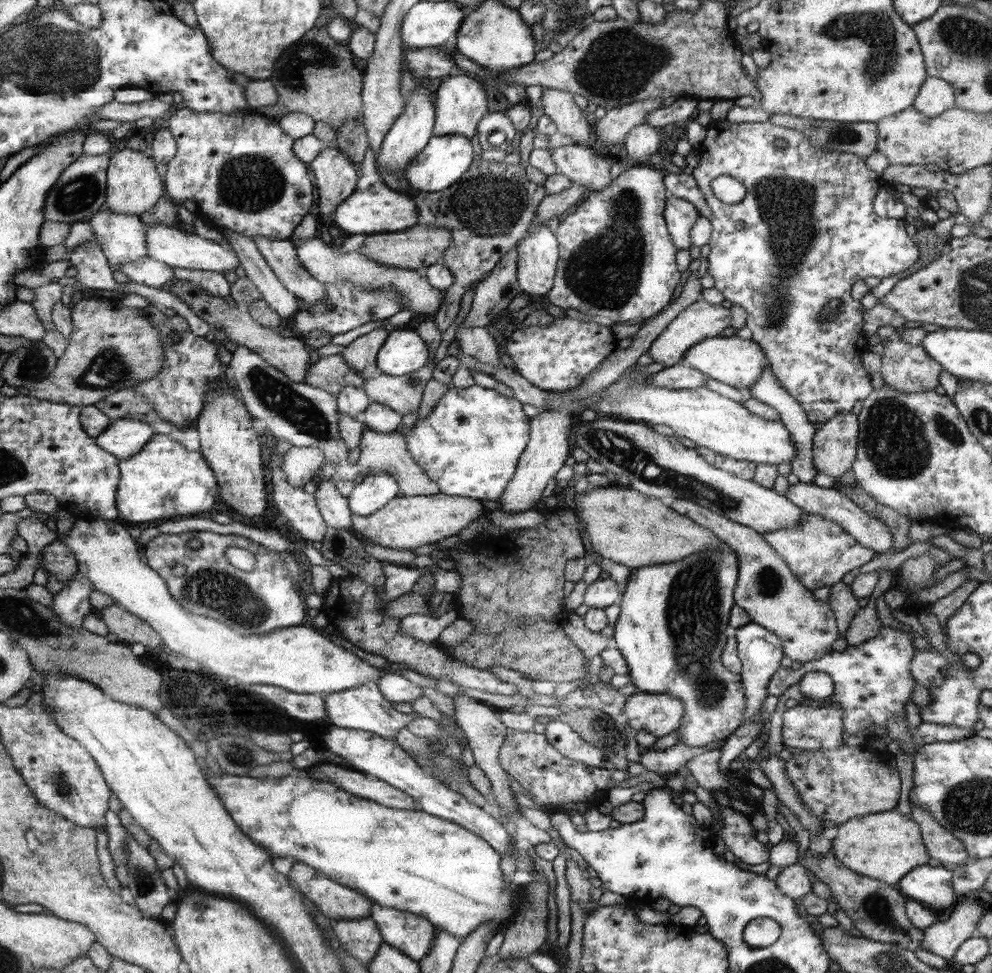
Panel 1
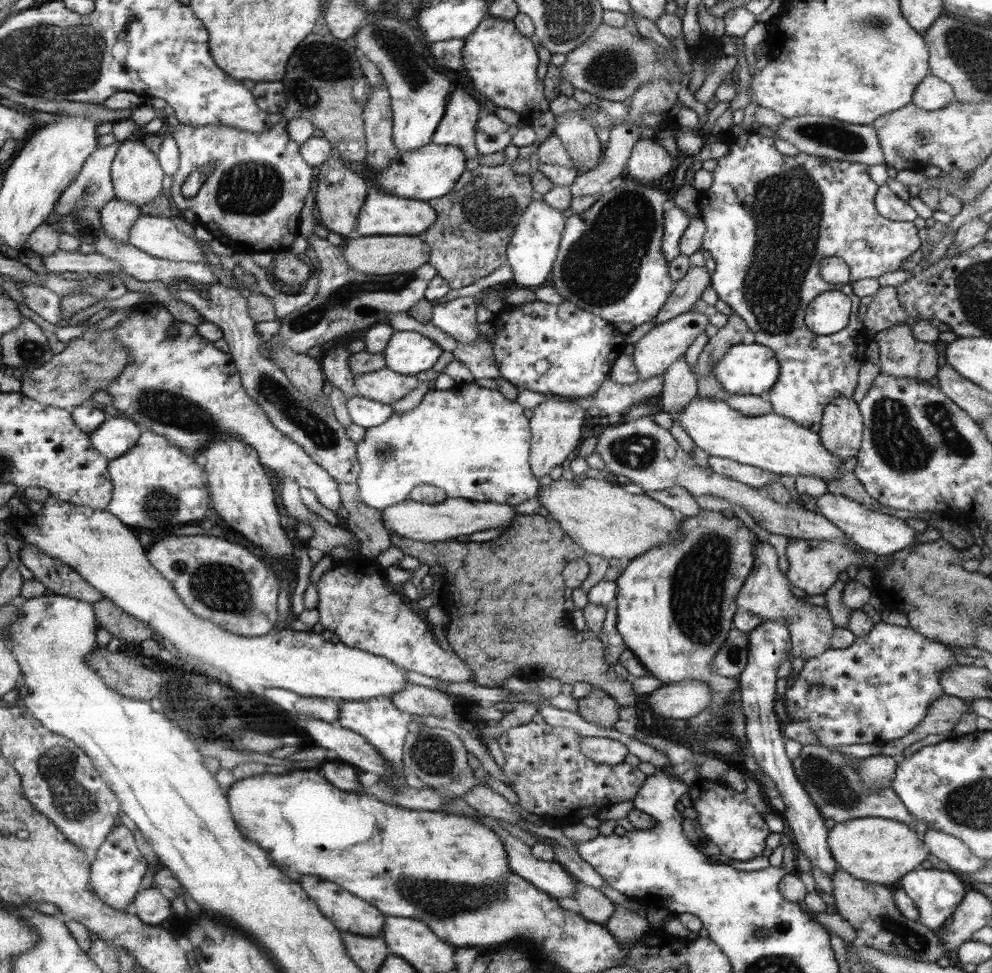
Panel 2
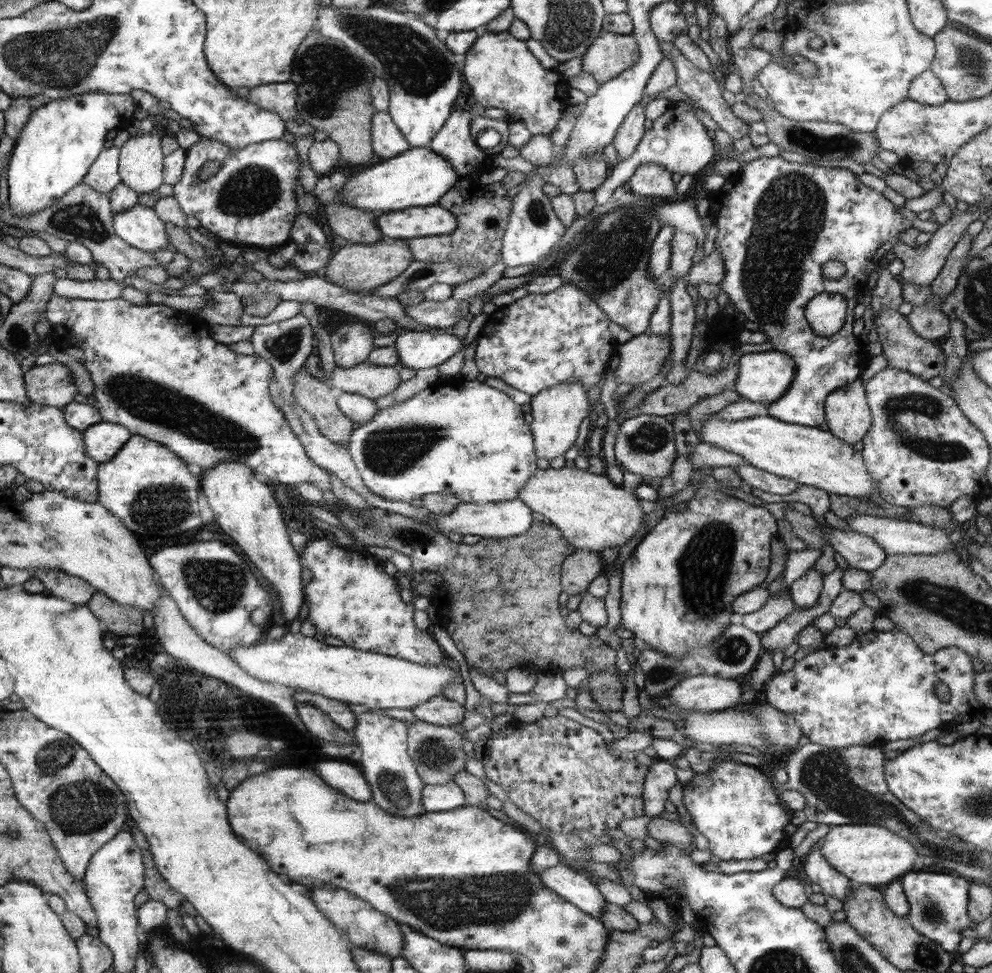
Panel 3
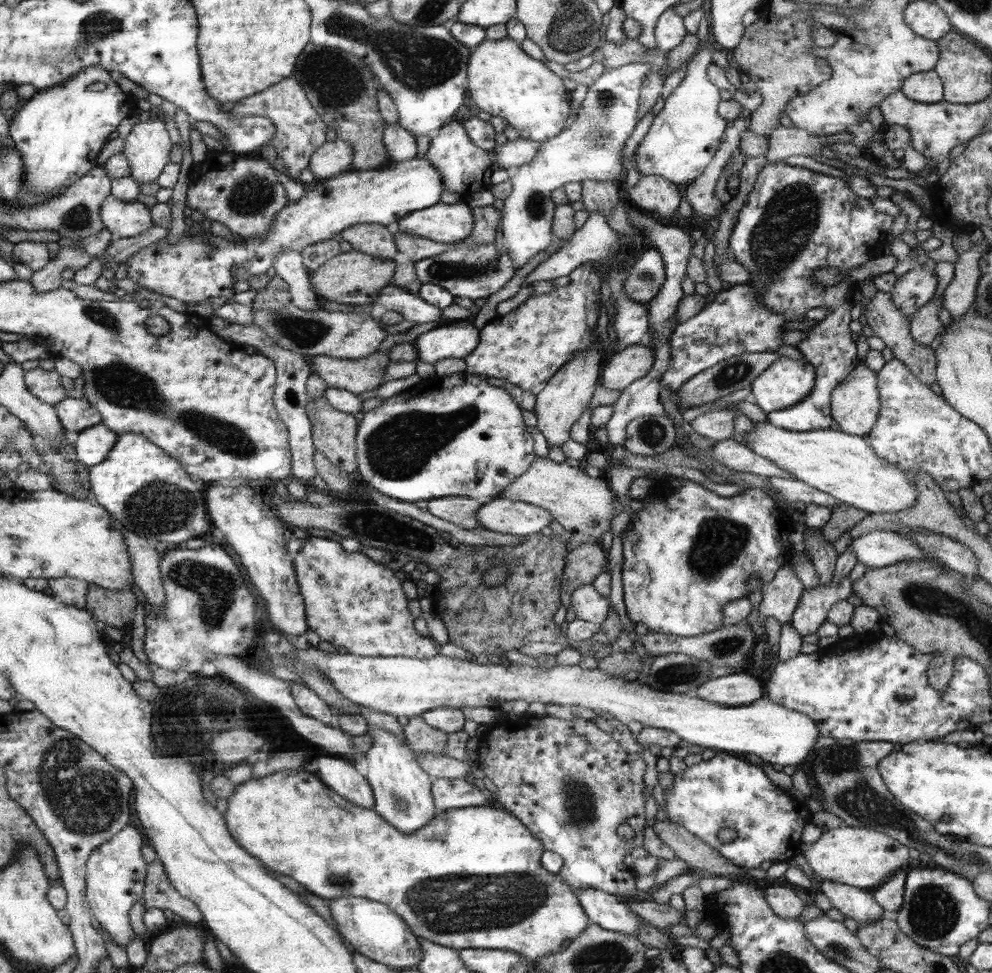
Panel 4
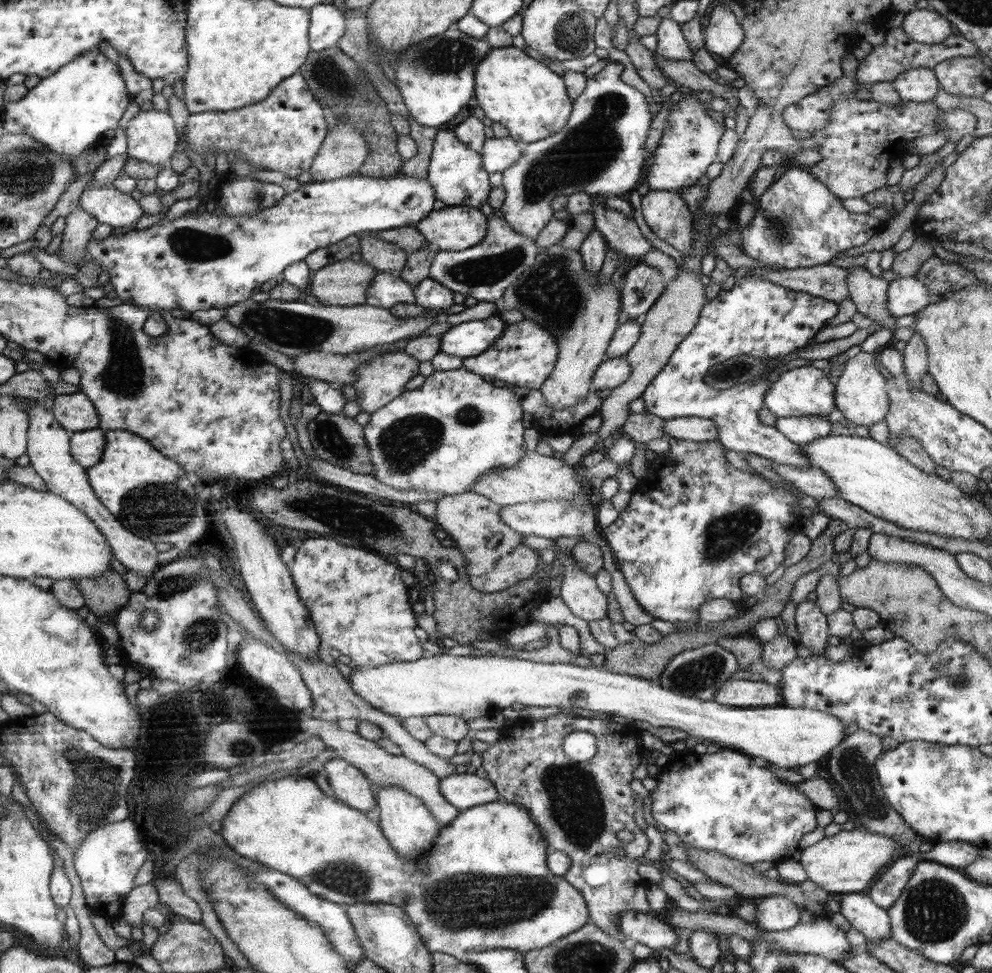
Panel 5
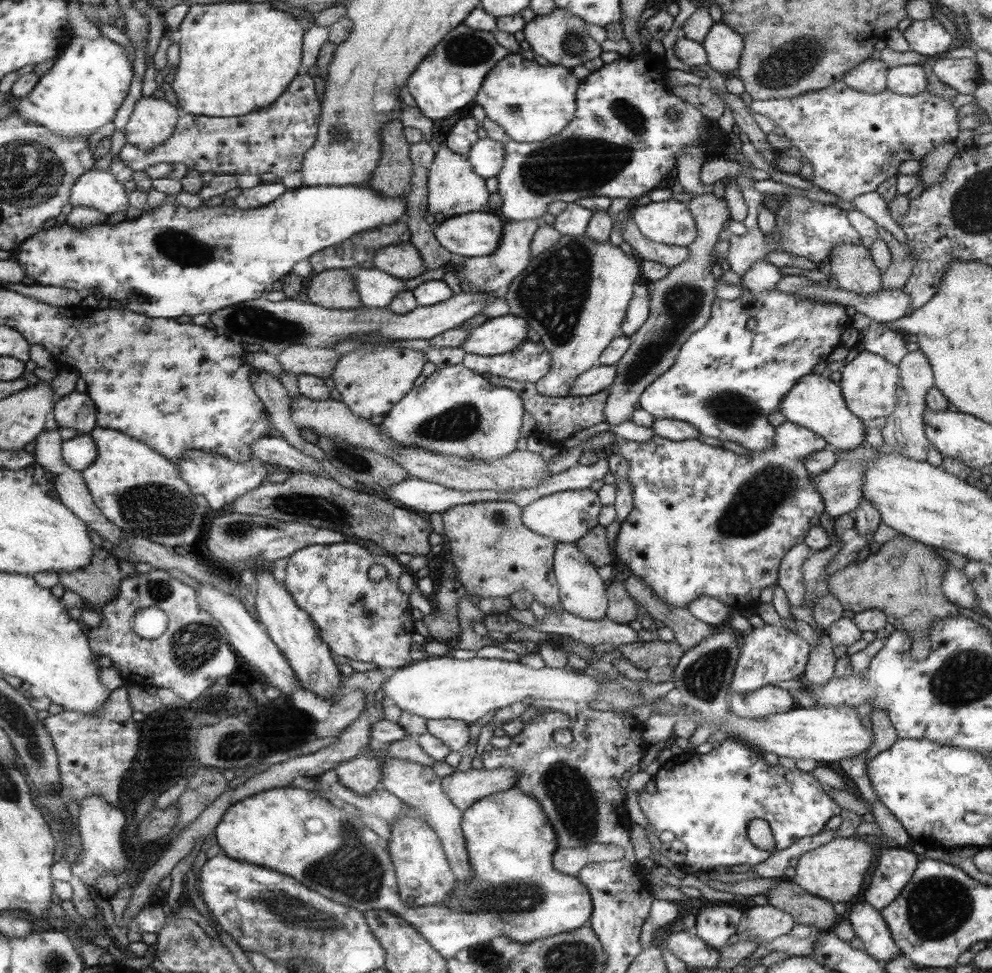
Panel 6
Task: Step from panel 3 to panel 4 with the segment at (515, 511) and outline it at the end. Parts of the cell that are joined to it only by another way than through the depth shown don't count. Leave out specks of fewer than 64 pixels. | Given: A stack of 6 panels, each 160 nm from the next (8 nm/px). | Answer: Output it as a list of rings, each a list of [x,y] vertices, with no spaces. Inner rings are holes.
[[[498,497],[477,510],[479,524],[502,534],[528,537],[540,533],[554,520],[550,511],[527,502]]]

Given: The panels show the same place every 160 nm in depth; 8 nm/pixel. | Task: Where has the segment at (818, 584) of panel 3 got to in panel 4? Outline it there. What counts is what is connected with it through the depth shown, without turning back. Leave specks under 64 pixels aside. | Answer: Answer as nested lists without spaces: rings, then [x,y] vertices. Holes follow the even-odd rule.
[[[847,583],[844,586],[839,584],[818,585],[815,587],[803,588],[800,600],[797,602],[796,610],[789,621],[792,627],[796,628],[796,632],[802,637],[816,634],[816,630],[826,622],[829,615],[829,610],[833,604],[839,600],[844,600],[849,597],[850,588]]]

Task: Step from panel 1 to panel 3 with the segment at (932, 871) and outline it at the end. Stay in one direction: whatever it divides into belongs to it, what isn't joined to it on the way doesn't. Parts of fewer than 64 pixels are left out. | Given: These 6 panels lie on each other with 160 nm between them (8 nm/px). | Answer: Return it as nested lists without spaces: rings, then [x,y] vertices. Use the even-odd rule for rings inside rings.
[[[908,872],[899,878],[900,884],[910,910],[907,914],[907,921],[926,938],[933,940],[938,946],[946,949],[949,953],[958,950],[958,945],[962,939],[960,931],[967,928],[975,928],[968,916],[968,889],[972,881],[958,877],[951,872]]]

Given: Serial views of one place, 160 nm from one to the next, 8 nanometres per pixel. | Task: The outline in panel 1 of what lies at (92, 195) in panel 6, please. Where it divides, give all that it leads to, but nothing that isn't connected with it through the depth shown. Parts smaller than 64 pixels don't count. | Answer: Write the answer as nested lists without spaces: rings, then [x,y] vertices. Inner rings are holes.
[[[152,225],[146,231],[147,255],[160,262],[169,264],[173,268],[190,268],[195,270],[206,270],[210,273],[230,273],[236,271],[241,265],[238,254],[234,250],[224,248],[218,241],[200,237],[199,235],[187,233],[181,226]]]

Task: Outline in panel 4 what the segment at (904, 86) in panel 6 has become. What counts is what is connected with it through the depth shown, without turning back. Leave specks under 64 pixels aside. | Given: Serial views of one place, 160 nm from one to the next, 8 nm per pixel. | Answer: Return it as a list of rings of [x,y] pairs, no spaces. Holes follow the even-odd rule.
[[[934,70],[911,74],[903,81],[901,91],[916,102],[937,103],[943,101],[943,82]]]

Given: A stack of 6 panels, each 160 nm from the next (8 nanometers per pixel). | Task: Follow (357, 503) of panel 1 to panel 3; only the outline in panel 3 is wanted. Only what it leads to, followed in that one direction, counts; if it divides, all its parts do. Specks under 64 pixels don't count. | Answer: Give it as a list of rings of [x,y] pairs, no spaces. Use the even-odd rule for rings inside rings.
[[[451,379],[419,392],[411,400],[379,409],[372,421],[353,430],[348,450],[363,483],[394,502],[412,502],[427,494],[448,493],[462,502],[487,503],[516,500],[536,474],[535,442],[520,404],[502,390],[477,379]]]

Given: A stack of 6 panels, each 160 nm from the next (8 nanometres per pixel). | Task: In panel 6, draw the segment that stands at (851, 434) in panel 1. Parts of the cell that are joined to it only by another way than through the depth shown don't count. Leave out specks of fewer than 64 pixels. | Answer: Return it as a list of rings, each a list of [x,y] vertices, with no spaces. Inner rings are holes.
[[[863,350],[847,365],[844,364],[840,376],[838,383],[848,410],[867,424],[872,424],[876,418],[888,418],[896,408],[896,391],[900,380],[898,364],[892,364],[877,354]]]

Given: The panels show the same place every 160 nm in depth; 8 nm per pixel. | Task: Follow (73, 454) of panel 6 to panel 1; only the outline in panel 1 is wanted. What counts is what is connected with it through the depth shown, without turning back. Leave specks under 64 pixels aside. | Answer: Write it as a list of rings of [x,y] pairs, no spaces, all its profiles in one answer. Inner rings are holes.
[[[114,420],[108,429],[96,438],[98,444],[119,459],[134,457],[155,436],[154,429],[140,420]]]

